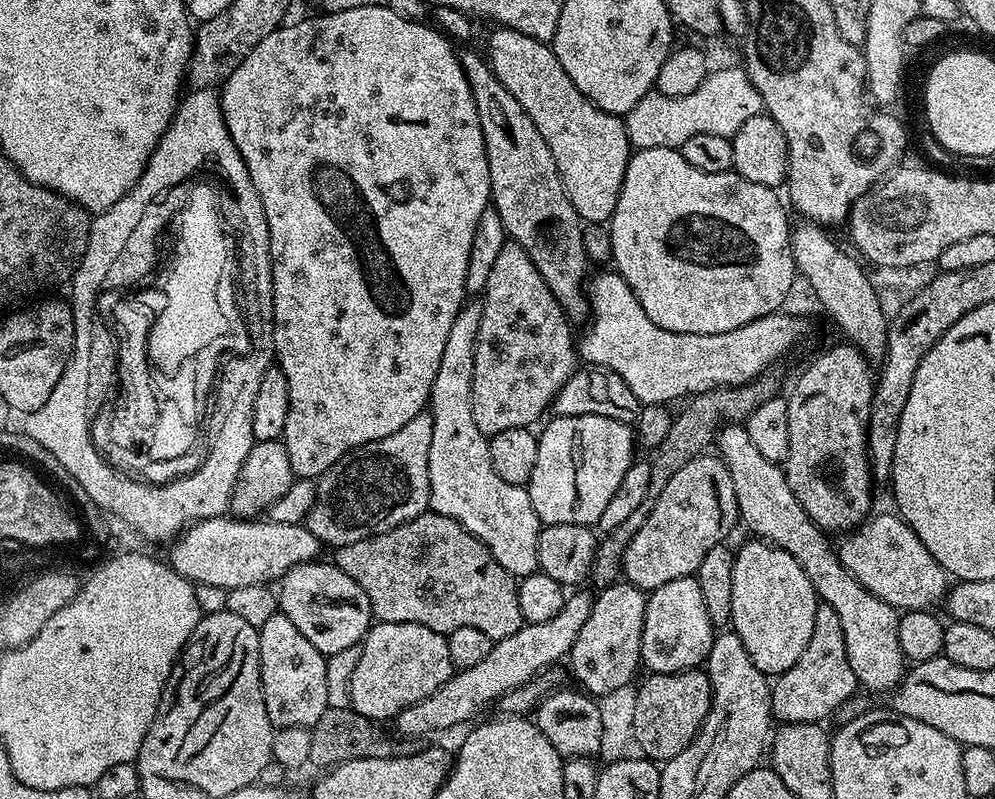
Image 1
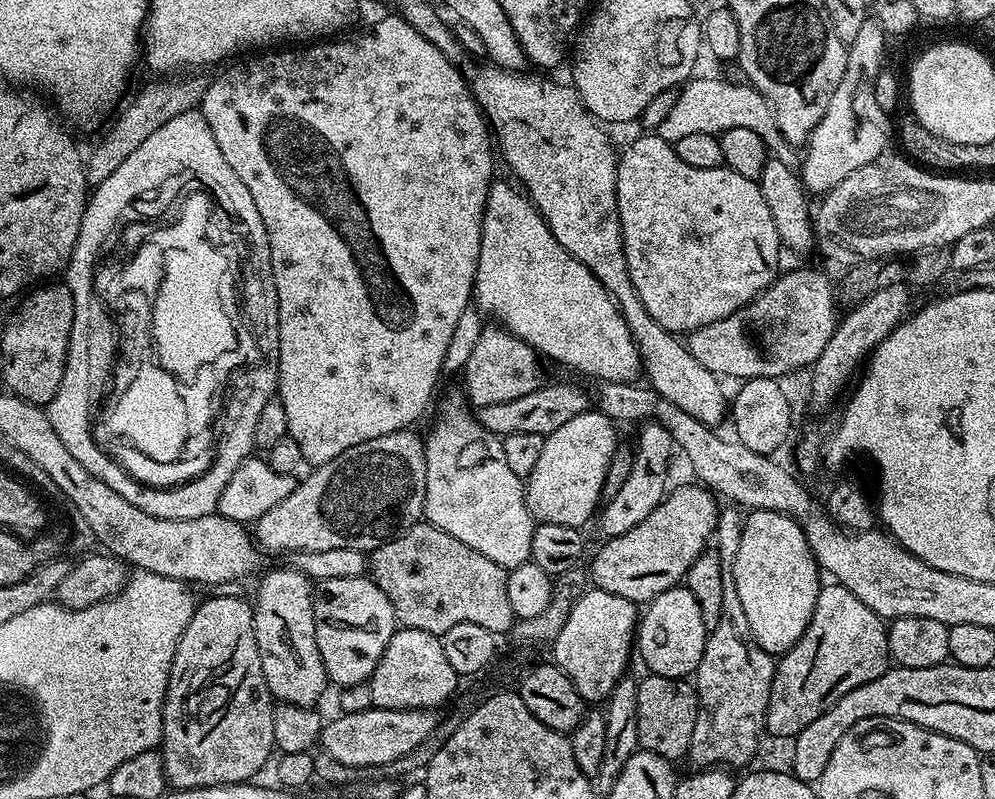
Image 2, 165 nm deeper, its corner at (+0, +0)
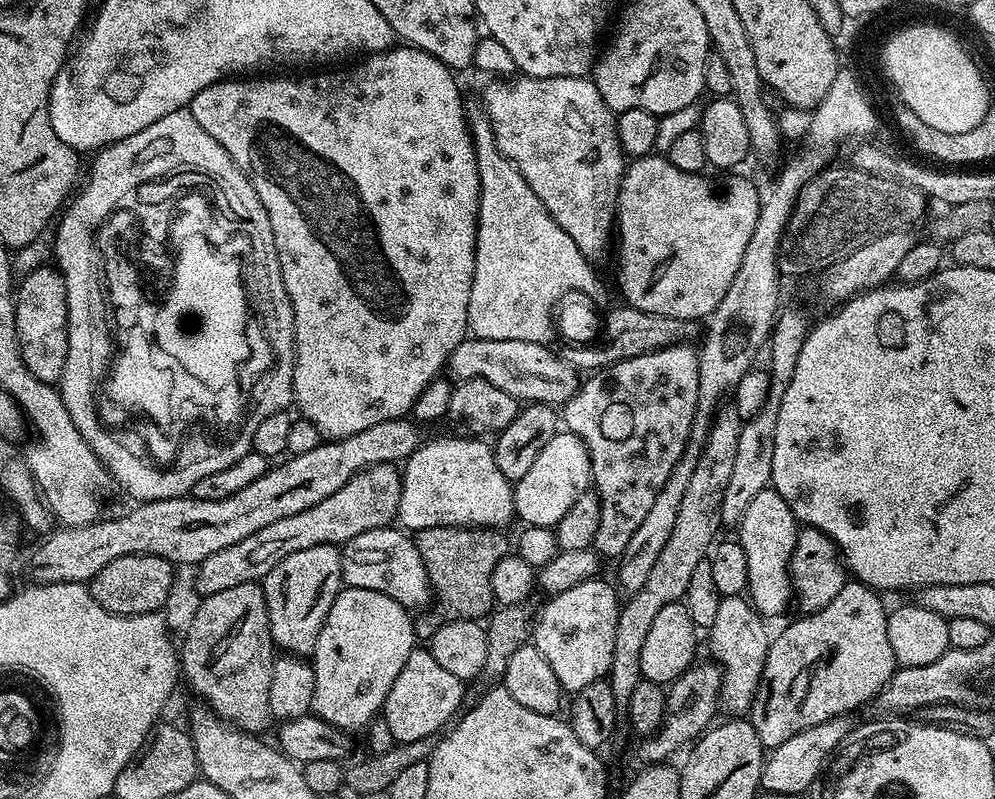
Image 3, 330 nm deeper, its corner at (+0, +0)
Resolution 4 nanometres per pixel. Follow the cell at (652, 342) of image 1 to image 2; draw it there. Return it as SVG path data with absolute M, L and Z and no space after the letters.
M500 178L493 179L488 188L474 285L475 307L485 317L493 316L496 319L493 321L513 332L519 340L526 341L541 357L549 356L584 376L597 376L600 382L609 380L627 384L635 381L642 372L640 351L616 301L604 289L602 282L598 282L598 278L578 262L578 258L558 246L539 210L519 187L516 188L511 188Z

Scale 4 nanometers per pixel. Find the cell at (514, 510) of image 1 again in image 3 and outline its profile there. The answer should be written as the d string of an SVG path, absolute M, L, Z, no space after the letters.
M444 436L423 445L409 460L403 461L402 494L396 511L401 529L415 534L427 528L503 529L516 516L513 481L498 470L491 443Z

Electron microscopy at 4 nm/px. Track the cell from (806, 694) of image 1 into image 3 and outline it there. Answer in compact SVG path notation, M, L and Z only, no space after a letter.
M859 582L846 583L842 586L842 590L838 590L837 596L831 602L826 602L826 606L822 606L822 610L801 615L799 617L801 620L796 620L793 624L786 625L777 636L775 633L771 637L760 685L756 691L756 697L752 700L750 709L752 725L765 750L782 746L782 742L786 742L789 738L794 738L794 734L802 734L802 730L810 730L810 726L818 726L818 722L826 722L835 716L847 716L855 713L855 708L860 708L863 704L870 703L879 692L881 695L887 689L898 665L894 658L894 650L890 650L890 638L886 635L886 622L888 621L889 609L887 607L884 608L884 604L880 599L882 599L881 593L877 589L868 587L867 584Z

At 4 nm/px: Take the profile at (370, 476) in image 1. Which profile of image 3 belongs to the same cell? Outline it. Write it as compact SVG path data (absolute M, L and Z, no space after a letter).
M374 464L362 468L344 483L334 494L322 498L318 506L302 510L302 514L290 514L290 518L278 518L271 526L262 526L258 534L234 542L218 554L210 554L196 569L196 582L204 596L218 594L218 590L230 590L230 586L242 586L263 581L266 573L274 570L282 558L298 554L298 550L310 550L310 546L335 544L343 546L348 540L364 531L389 527L397 519L396 511L402 494L402 472L395 464Z

